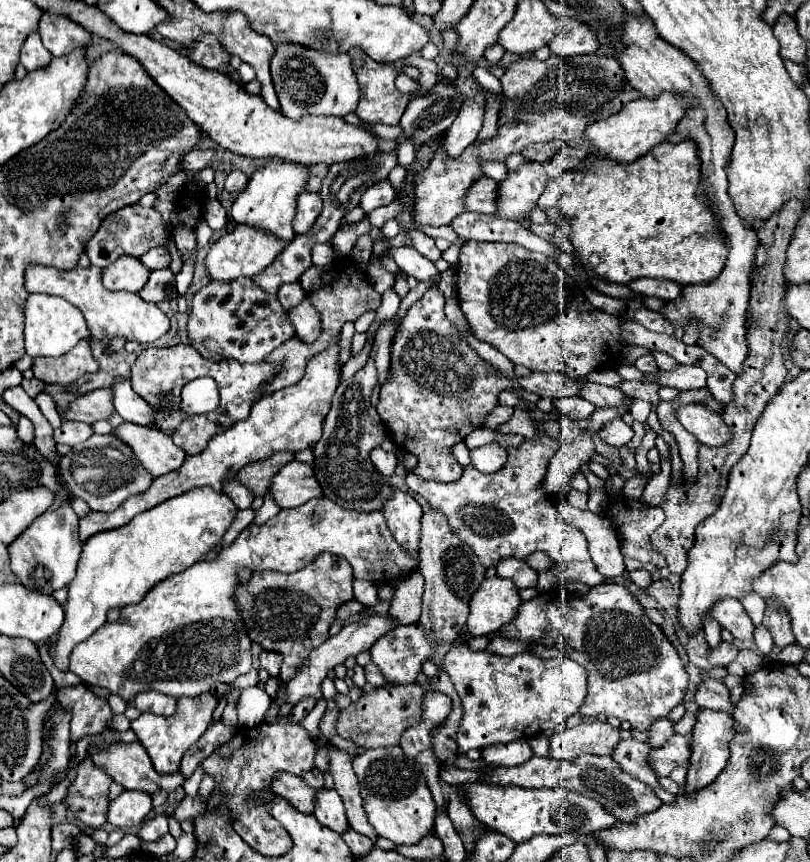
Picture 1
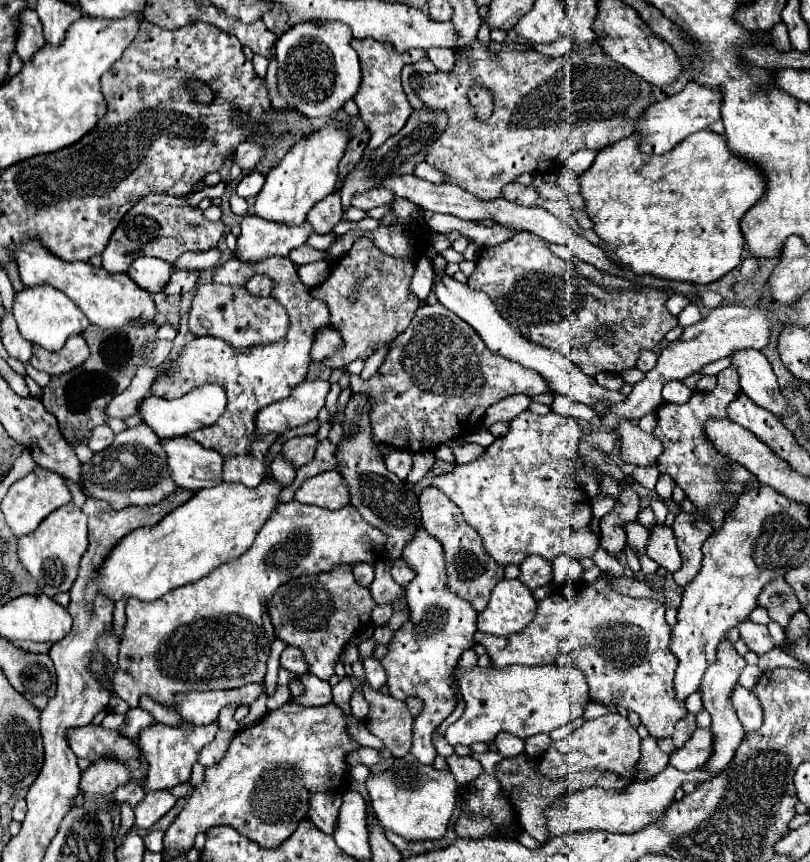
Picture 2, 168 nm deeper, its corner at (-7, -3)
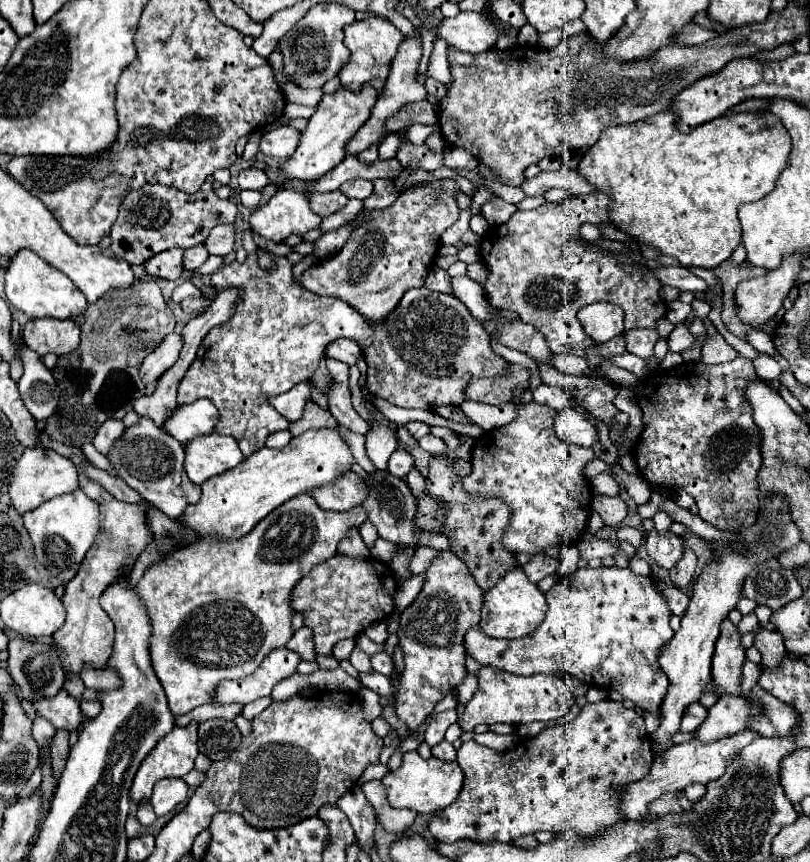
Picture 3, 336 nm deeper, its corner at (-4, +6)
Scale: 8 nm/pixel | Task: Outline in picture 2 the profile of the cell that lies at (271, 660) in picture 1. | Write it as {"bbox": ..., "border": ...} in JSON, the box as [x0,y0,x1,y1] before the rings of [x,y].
{"bbox":[280,646,308,676],"border":[[[290,646],[284,648],[284,652],[280,656],[280,666],[296,676],[304,676],[308,672],[308,666],[302,658],[302,652],[298,648],[290,648]]]}

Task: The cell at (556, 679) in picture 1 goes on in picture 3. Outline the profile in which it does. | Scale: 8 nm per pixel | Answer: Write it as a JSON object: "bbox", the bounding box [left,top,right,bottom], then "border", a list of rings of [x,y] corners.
{"bbox":[461,667,573,731],"border":[[[481,667],[479,671],[479,691],[467,703],[465,711],[461,713],[461,729],[471,731],[481,723],[509,723],[509,725],[523,725],[531,721],[551,721],[561,719],[567,709],[573,705],[573,695],[565,687],[559,675],[531,675],[521,677],[513,673],[505,673],[493,667]]]}

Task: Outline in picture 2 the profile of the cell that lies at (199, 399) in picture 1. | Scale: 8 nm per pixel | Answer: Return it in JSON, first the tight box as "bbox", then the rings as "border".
{"bbox":[138,384,228,438],"border":[[[204,384],[204,386],[196,386],[196,390],[190,390],[188,394],[176,400],[148,396],[144,398],[144,402],[140,402],[138,414],[142,416],[142,422],[148,424],[158,434],[158,438],[176,438],[176,436],[194,432],[198,428],[212,426],[220,418],[220,414],[226,410],[226,402],[228,400],[220,384]]]}

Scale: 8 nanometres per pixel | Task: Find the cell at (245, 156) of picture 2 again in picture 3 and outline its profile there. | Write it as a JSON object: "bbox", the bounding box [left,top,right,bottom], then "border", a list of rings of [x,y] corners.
{"bbox":[259,125,301,159],"border":[[[283,125],[279,129],[267,131],[261,139],[259,153],[265,157],[289,159],[293,155],[293,149],[297,149],[299,137],[301,137],[301,131],[291,127],[291,125]]]}

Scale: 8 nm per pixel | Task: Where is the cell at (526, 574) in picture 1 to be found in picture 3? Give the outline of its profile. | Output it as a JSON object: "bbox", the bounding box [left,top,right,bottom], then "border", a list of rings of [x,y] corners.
{"bbox":[523,555,559,583],"border":[[[535,555],[527,565],[523,565],[523,571],[527,573],[527,577],[533,583],[539,583],[543,577],[557,573],[557,567],[559,567],[559,559],[545,557],[545,555]]]}

